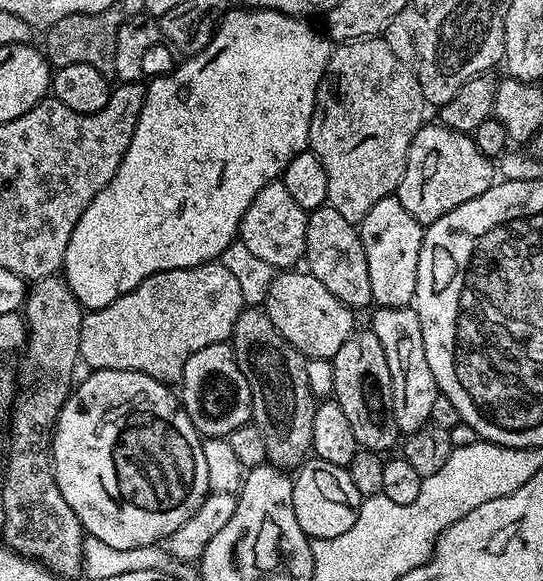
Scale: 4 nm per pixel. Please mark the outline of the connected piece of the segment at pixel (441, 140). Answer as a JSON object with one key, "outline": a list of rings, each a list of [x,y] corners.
{"outline":[[[429,121],[422,125],[411,141],[405,176],[399,181],[395,194],[415,221],[428,225],[493,186],[493,171],[495,175],[494,160],[479,153],[479,145],[475,145],[472,134],[457,132],[438,121]]]}

